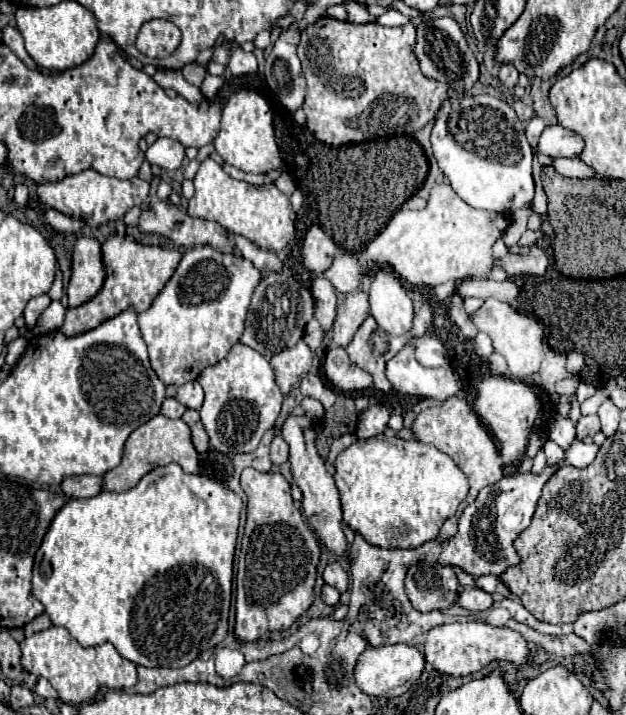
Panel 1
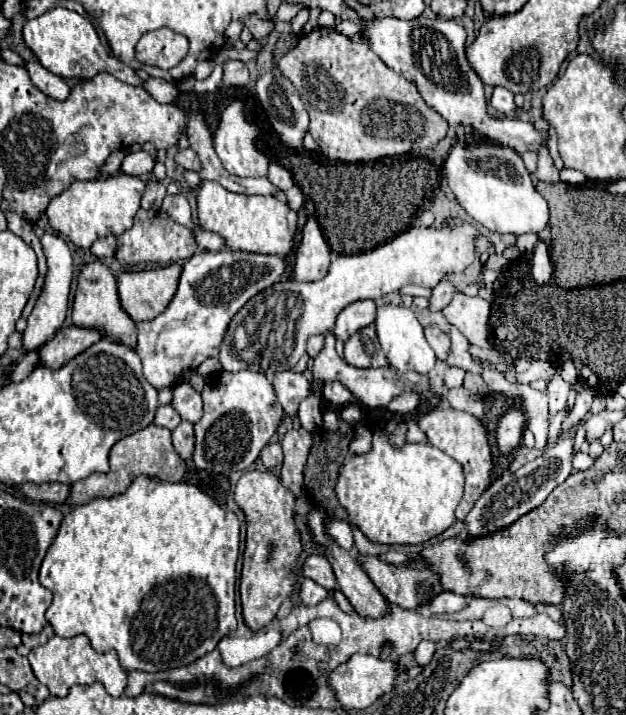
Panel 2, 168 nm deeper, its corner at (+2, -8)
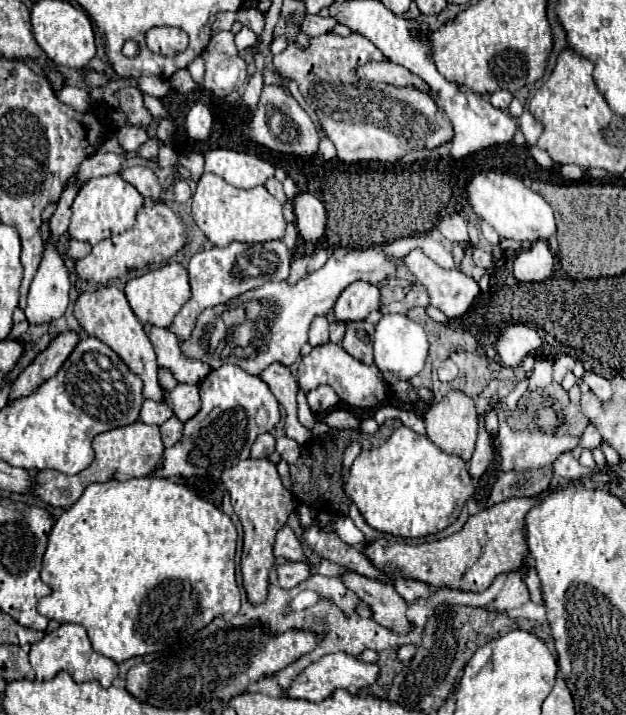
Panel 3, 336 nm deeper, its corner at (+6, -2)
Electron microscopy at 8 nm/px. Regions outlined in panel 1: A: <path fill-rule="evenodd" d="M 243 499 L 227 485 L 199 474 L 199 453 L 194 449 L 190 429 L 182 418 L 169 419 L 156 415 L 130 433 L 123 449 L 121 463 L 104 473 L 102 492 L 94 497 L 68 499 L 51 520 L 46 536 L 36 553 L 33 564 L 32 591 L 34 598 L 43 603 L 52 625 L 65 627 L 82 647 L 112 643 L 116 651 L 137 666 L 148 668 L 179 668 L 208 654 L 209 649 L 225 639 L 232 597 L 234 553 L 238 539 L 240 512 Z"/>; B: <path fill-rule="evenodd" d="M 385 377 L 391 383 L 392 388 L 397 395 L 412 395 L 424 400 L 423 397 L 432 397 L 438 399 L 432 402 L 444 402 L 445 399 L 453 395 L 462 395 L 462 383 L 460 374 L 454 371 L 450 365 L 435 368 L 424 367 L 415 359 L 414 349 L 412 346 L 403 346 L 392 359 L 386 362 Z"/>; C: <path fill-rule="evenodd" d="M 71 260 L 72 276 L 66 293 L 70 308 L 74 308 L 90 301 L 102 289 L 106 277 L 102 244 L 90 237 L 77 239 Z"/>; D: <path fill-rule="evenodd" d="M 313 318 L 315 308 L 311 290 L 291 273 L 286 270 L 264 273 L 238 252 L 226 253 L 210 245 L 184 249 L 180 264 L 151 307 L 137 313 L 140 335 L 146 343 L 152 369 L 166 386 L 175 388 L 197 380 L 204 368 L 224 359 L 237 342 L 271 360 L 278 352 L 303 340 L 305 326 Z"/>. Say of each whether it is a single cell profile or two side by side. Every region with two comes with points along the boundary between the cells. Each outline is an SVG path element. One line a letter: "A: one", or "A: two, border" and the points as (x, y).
A: two, border (198, 474), (186, 472), (172, 462), (155, 466), (127, 490), (102, 491)
B: one
C: one
D: two, border (264, 273), (252, 291), (243, 330), (237, 339), (238, 341)

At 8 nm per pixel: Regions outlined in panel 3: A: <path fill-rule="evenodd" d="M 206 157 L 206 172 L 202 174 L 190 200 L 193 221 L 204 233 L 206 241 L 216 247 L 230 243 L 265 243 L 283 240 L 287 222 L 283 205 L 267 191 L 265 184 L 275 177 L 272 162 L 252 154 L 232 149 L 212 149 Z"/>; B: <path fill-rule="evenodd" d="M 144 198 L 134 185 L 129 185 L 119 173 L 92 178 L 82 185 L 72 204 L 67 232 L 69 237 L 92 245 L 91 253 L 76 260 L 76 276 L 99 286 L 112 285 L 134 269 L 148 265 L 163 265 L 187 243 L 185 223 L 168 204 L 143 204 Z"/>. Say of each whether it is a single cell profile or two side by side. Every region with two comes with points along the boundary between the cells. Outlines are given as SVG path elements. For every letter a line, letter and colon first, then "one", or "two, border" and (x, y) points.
A: two, border (205, 173), (218, 174), (226, 181), (240, 188), (247, 189), (259, 185), (264, 186)
B: two, border (143, 204), (135, 215), (135, 222), (129, 228), (110, 235), (92, 246)

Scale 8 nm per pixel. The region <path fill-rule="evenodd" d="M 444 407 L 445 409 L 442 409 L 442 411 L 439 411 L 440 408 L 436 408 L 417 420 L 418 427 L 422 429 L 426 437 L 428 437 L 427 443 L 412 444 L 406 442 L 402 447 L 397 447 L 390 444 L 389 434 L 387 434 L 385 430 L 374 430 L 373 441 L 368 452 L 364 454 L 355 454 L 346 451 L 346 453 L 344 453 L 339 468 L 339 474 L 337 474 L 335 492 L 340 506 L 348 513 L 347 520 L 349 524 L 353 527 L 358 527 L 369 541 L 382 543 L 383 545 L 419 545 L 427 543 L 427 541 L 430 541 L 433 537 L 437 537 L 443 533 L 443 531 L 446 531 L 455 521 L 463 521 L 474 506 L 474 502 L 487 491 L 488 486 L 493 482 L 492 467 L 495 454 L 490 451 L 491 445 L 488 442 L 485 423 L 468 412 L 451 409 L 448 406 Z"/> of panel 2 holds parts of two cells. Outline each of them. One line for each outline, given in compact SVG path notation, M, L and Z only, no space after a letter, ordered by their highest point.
M444 406L445 409L439 411L436 408L417 420L418 427L428 437L427 443L437 447L440 451L444 451L460 463L465 477L464 496L457 505L455 511L455 521L463 521L474 506L474 502L487 491L488 486L493 482L493 454L488 442L487 428L485 423L478 420L476 416L465 411L458 411Z
M374 430L373 441L371 448L364 454L355 454L349 451L344 453L342 457L341 466L339 468L339 474L337 474L337 482L335 486L335 492L337 495L340 506L343 507L348 513L347 520L353 527L358 527L369 541L374 543L382 543L383 545L419 545L427 543L433 537L437 537L443 531L446 531L451 525L455 523L455 511L457 505L460 504L460 500L464 496L465 489L465 477L463 474L460 463L457 463L455 459L452 459L450 455L440 451L437 447L433 447L428 443L407 443L402 447L391 445L389 442L389 434L385 430Z

